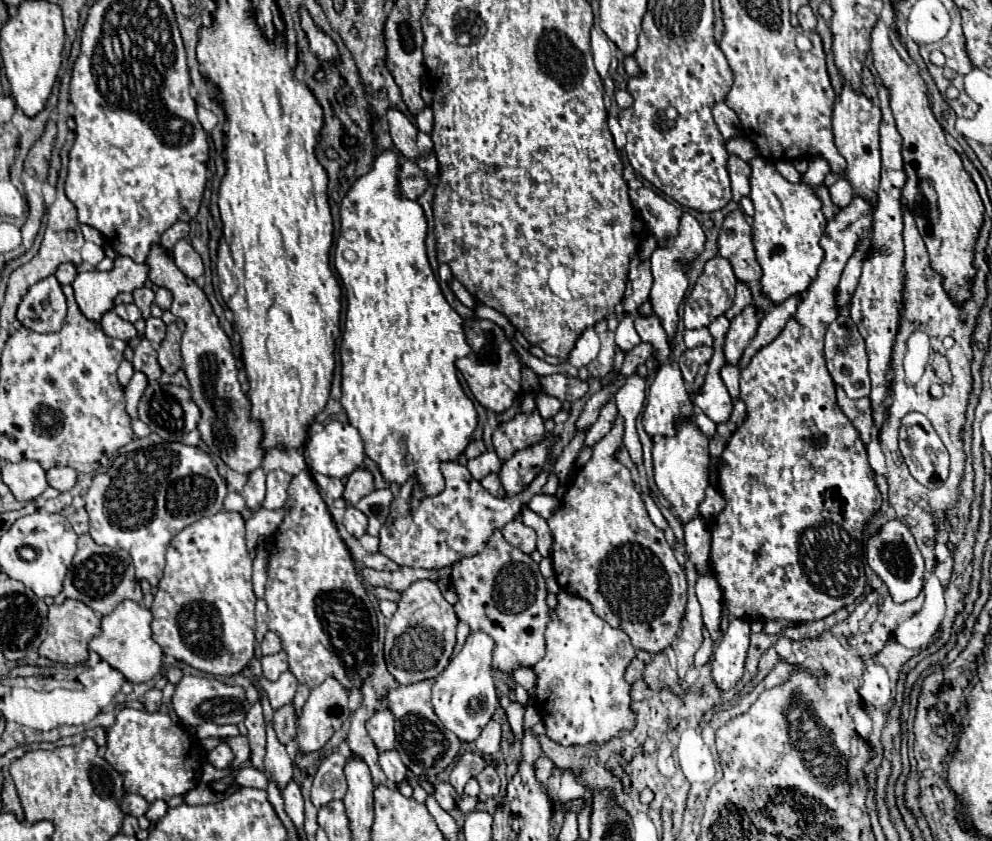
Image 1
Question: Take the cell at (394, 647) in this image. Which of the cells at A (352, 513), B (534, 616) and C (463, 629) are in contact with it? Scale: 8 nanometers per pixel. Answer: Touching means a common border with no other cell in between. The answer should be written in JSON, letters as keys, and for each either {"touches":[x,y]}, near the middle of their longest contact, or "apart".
{"A":"apart","B":{"touches":[456,613]},"C":{"touches":[455,640]}}

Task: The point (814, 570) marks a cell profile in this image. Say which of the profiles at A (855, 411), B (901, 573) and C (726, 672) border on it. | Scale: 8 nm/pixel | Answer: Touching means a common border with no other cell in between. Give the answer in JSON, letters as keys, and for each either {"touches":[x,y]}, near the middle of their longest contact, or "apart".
{"A":{"touches":[847,417]},"B":{"touches":[864,554]},"C":{"touches":[739,617]}}

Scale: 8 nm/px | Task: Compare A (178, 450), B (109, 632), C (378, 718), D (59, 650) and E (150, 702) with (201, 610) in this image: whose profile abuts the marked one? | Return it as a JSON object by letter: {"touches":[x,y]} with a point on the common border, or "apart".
{"A":{"touches":[177,535]},"B":{"touches":[152,634]},"C":"apart","D":"apart","E":"apart"}

